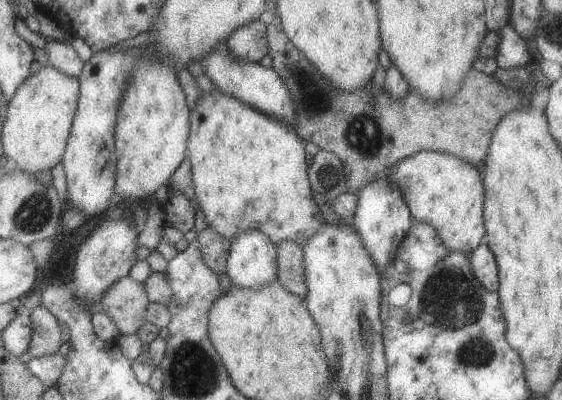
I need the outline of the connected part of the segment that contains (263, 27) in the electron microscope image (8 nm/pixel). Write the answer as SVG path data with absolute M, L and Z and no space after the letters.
M256 19L244 27L238 27L226 44L234 59L259 64L269 54L267 25Z

